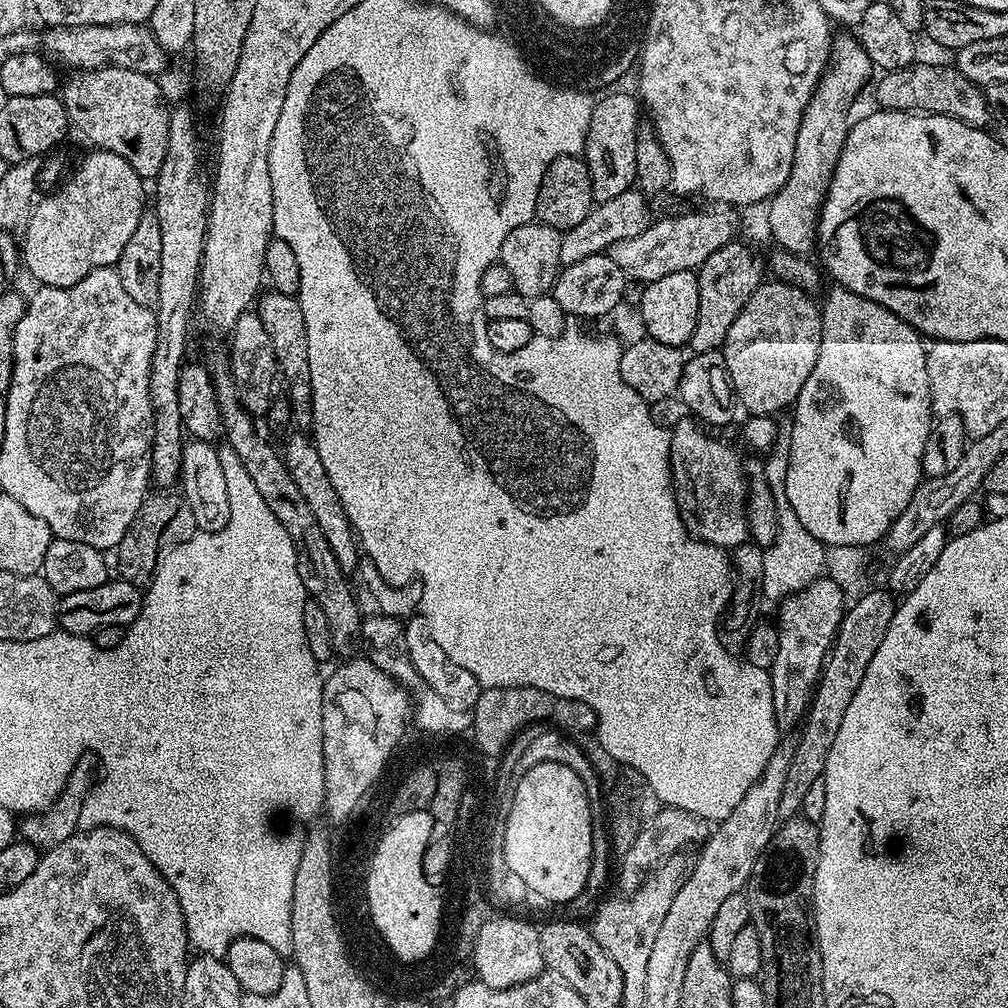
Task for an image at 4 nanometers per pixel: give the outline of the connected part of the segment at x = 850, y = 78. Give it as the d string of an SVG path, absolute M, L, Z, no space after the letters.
M833 35L828 66L816 83L814 94L802 114L798 138L794 138L794 162L790 166L790 178L786 178L782 190L778 190L766 204L768 228L785 252L808 254L811 248L813 251L817 247L816 222L820 219L820 207L828 197L828 187L848 137L848 111L856 95L863 90L864 83L873 79L872 72L872 60L855 35Z

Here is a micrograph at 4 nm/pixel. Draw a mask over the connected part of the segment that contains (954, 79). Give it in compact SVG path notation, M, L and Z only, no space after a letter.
M913 62L906 68L899 68L896 72L885 72L875 81L876 100L881 109L890 112L923 112L925 114L939 114L953 116L955 120L965 120L971 128L984 128L989 123L988 99L984 97L984 88L979 84L972 84L954 66L948 68L944 64L920 64Z

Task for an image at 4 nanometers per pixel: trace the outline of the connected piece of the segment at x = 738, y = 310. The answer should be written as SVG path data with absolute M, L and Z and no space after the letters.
M733 242L714 250L696 272L698 278L698 323L690 341L693 353L715 352L723 349L726 334L734 326L734 318L742 314L742 306L750 302L750 294L765 279L760 260L741 242Z

